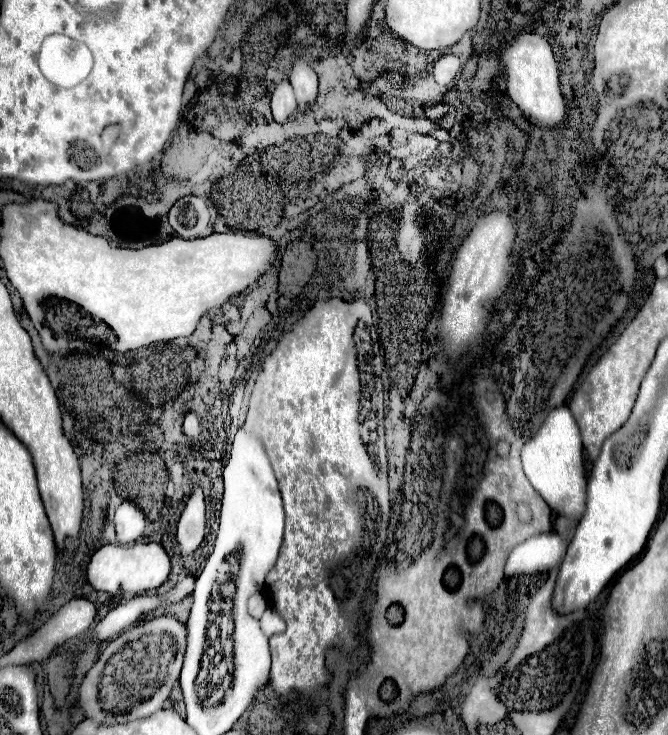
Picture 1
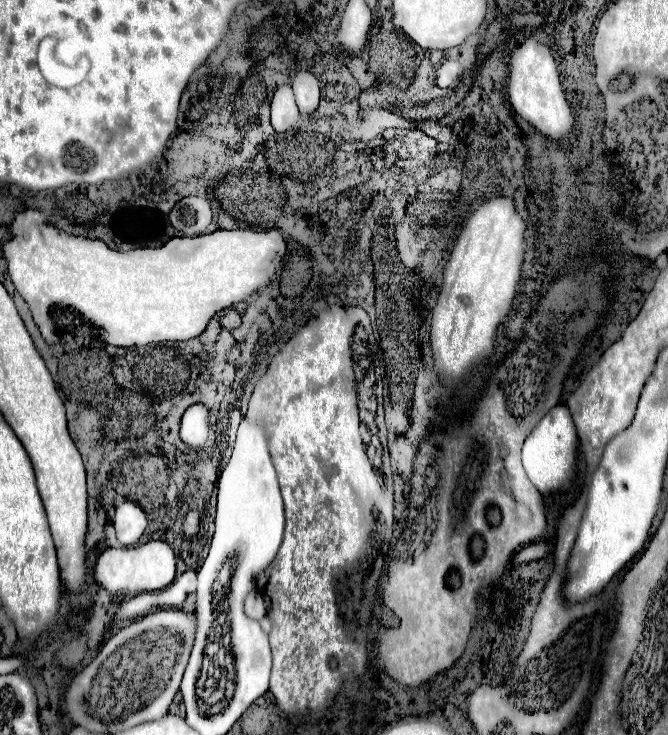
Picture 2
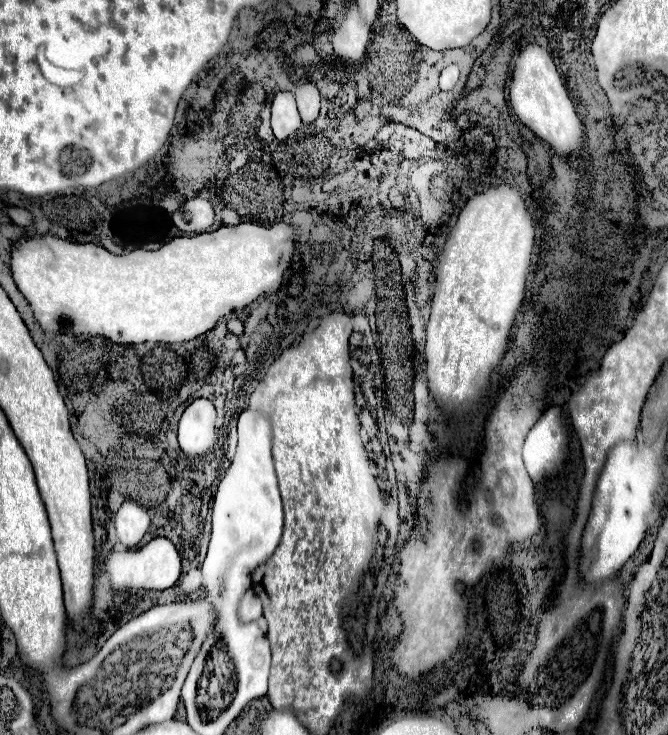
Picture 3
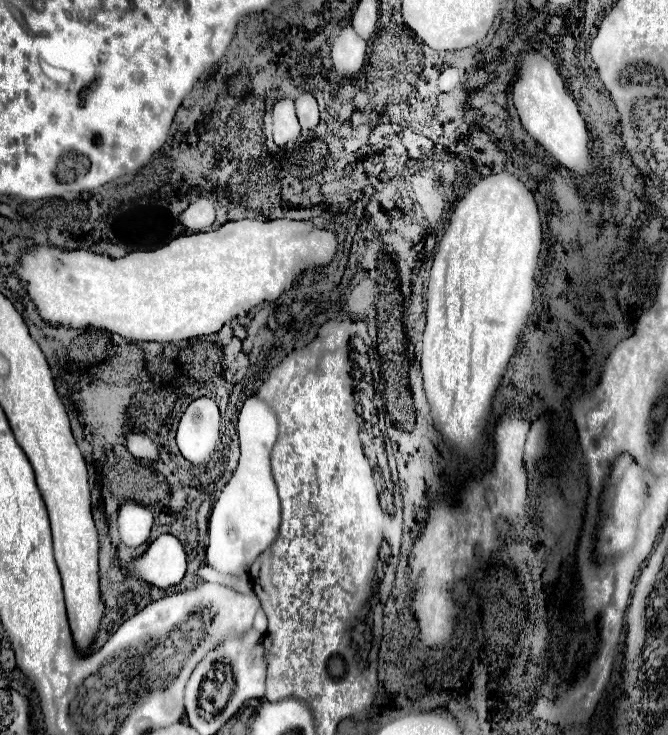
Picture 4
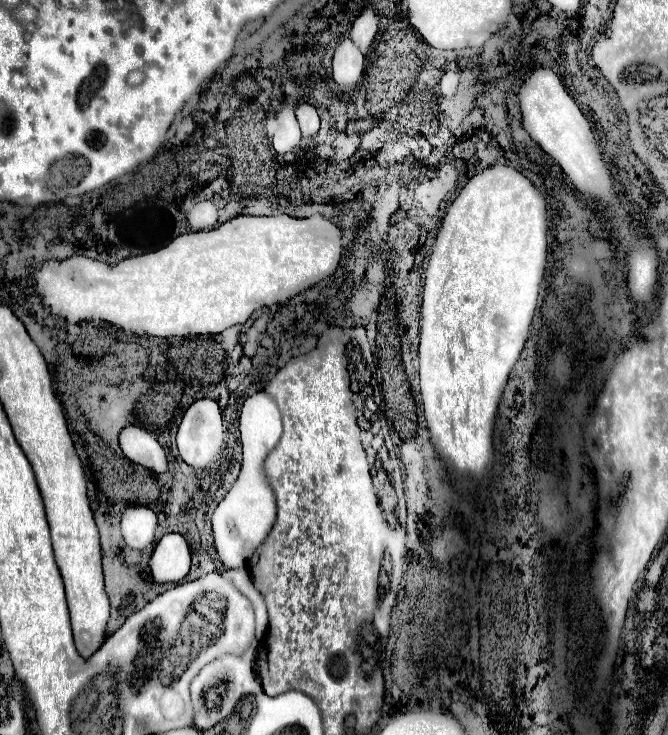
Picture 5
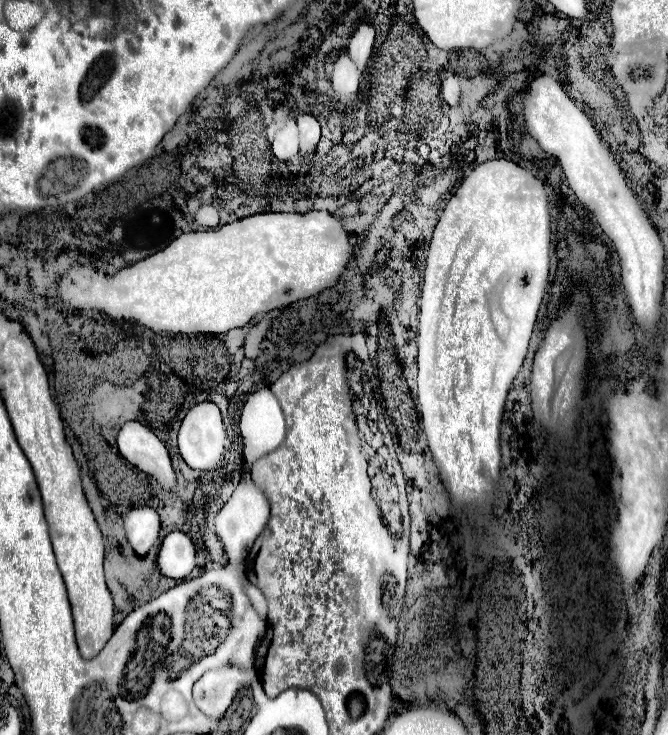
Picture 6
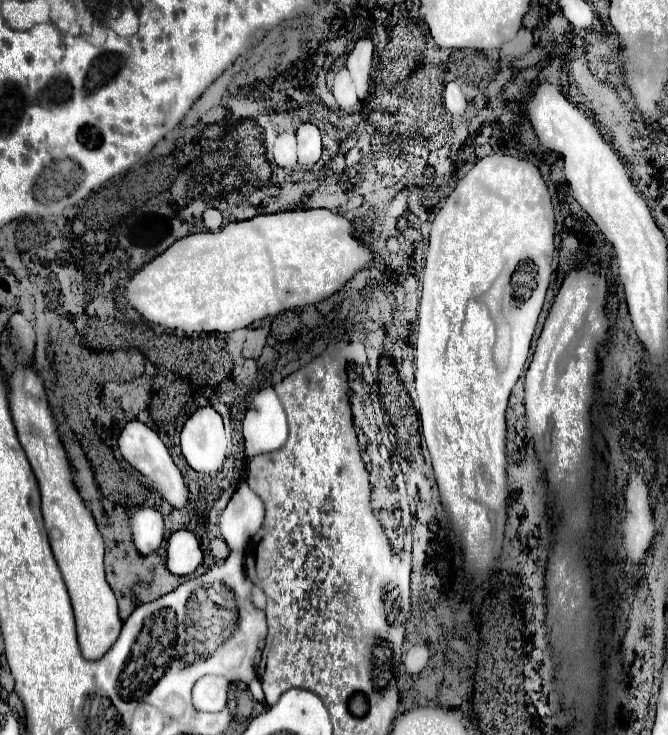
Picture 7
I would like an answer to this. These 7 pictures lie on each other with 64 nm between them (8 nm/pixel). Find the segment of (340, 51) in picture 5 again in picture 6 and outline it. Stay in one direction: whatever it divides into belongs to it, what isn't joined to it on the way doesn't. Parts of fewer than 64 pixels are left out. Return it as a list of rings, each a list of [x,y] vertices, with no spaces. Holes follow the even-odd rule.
[[[342,50],[338,60],[334,62],[334,72],[332,72],[332,88],[336,92],[336,96],[348,104],[352,100],[356,100],[356,92],[358,92],[358,72],[354,62],[348,56],[348,50]]]

